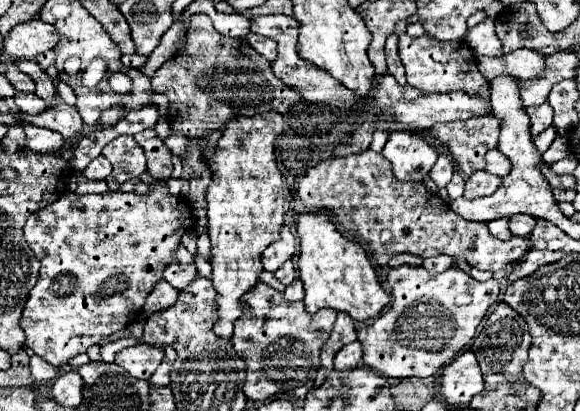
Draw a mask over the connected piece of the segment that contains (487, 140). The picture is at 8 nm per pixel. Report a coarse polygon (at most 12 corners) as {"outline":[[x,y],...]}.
{"outline":[[492,115],[428,131],[448,145],[464,177],[484,169],[498,143]]}

